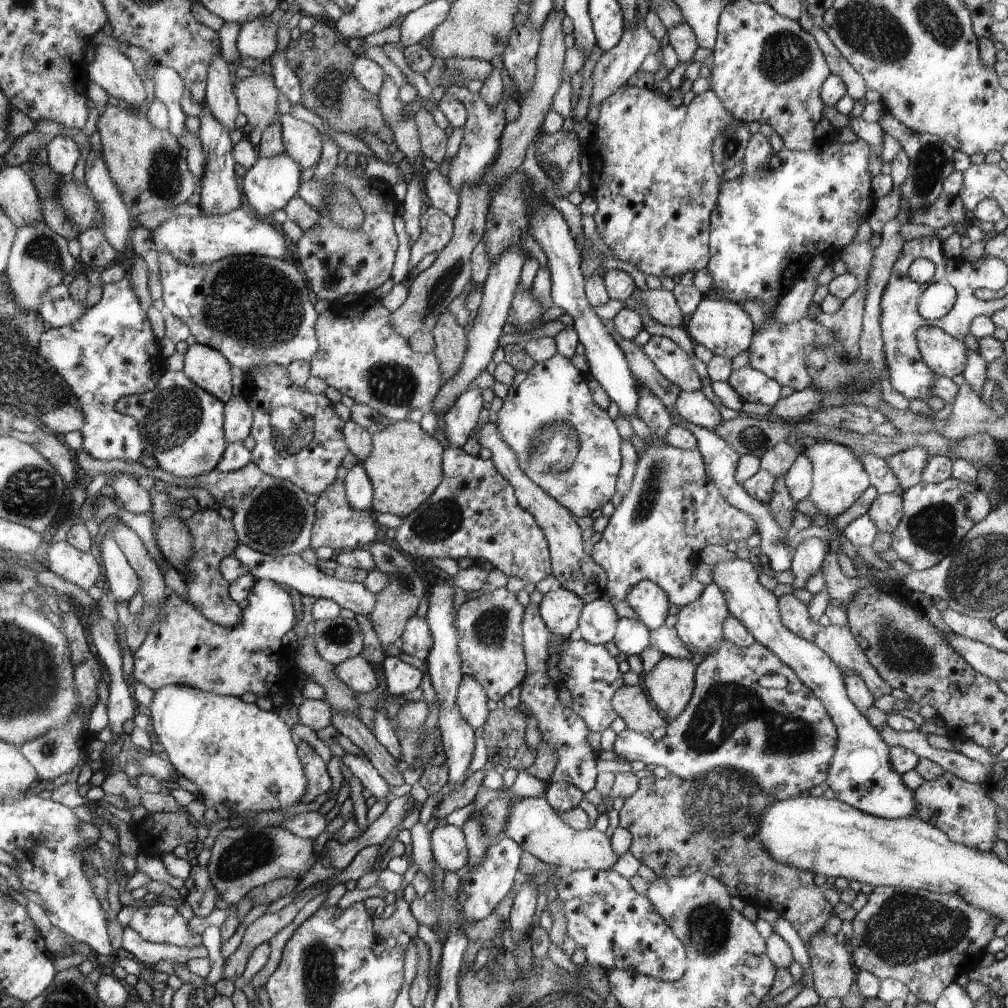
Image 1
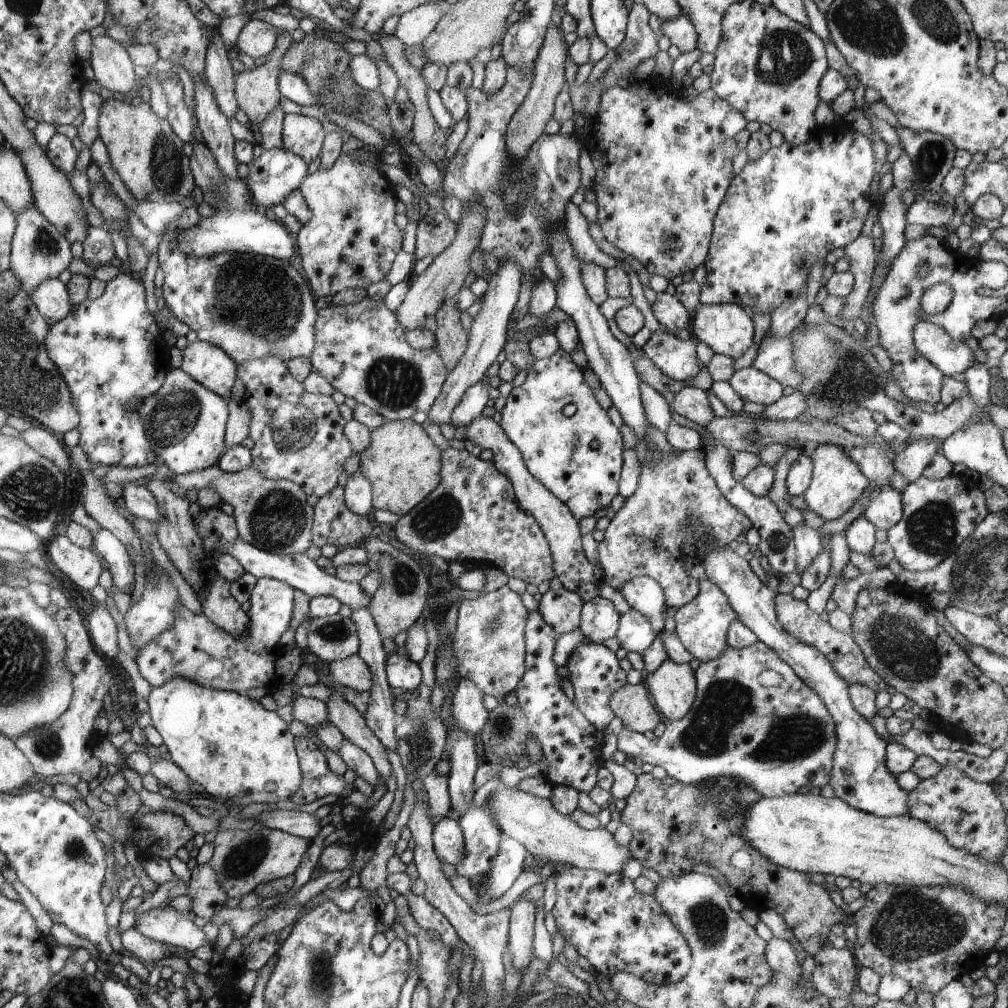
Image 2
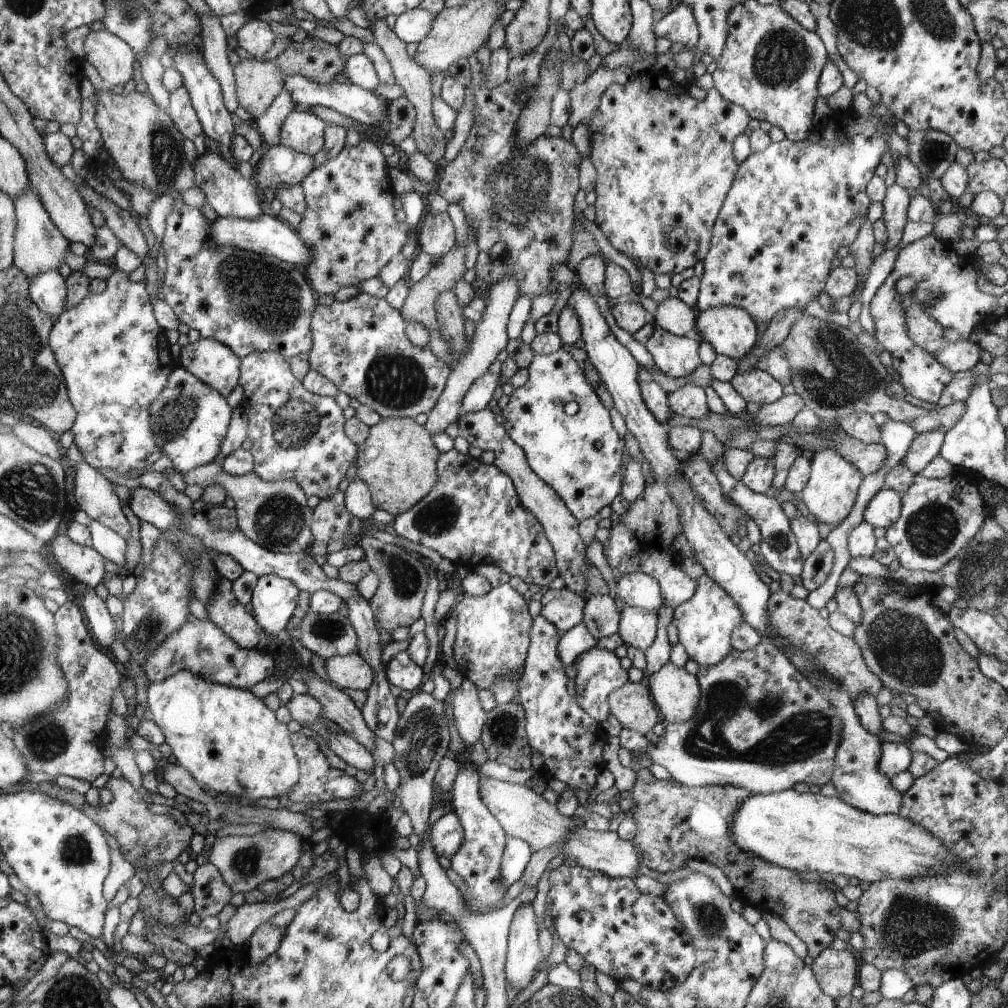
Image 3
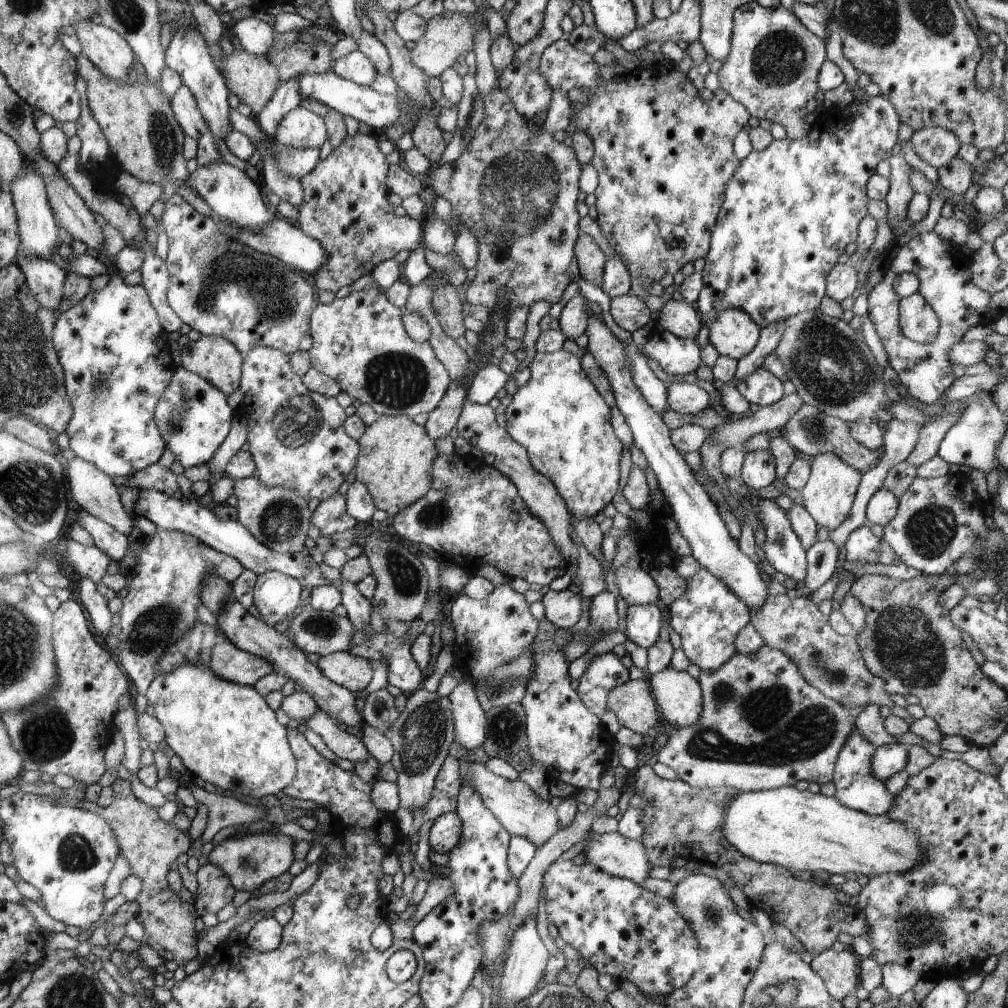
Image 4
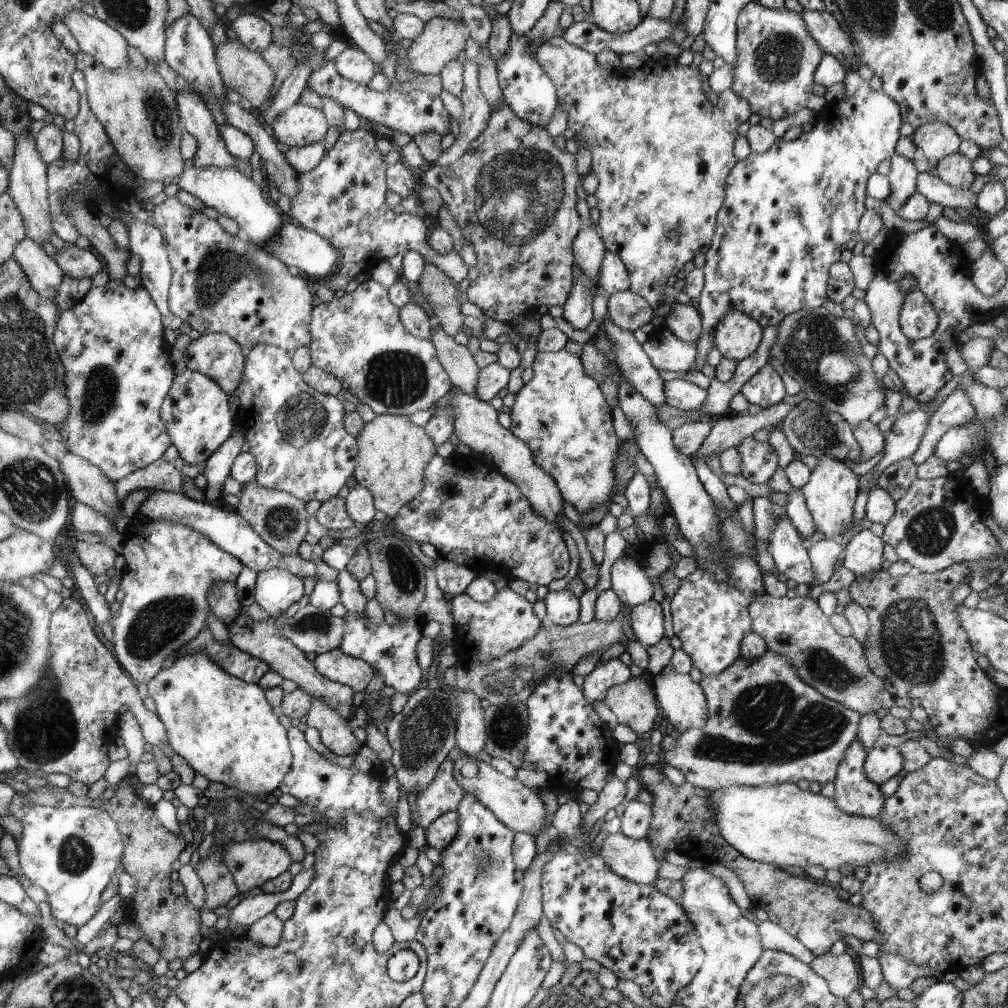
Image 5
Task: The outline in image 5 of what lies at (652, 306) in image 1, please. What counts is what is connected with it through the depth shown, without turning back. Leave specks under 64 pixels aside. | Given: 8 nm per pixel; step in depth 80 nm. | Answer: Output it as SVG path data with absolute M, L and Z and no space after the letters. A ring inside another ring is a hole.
M674 302L668 316L665 316L664 328L682 339L695 343L702 332L702 319L696 306Z

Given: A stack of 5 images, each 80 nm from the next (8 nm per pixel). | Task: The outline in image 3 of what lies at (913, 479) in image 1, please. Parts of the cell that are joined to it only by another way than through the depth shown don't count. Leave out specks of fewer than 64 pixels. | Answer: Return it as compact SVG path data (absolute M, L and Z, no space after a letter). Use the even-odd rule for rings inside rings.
M932 430L918 435L908 448L908 454L902 458L902 466L906 466L912 474L919 475L936 456L939 456L944 434L942 430Z

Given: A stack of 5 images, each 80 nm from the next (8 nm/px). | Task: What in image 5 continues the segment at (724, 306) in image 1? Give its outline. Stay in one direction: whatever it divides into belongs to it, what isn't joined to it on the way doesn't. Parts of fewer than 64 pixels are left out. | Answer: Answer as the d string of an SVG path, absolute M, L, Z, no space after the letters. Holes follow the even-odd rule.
M733 310L716 323L713 343L720 354L739 362L752 354L760 344L763 328L752 317Z

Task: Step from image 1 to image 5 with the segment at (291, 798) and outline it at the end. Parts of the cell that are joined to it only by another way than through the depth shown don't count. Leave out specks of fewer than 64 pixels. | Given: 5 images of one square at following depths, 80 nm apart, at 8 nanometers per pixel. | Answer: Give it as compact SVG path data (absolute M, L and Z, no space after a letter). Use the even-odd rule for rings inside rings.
M194 653L178 657L168 668L162 668L147 687L156 704L156 714L167 727L167 742L188 762L195 774L205 776L215 787L228 791L236 788L255 797L273 794L283 784L282 778L290 772L292 752L284 726L280 726L272 706L264 698L264 690L256 683L246 684L228 674L208 655Z

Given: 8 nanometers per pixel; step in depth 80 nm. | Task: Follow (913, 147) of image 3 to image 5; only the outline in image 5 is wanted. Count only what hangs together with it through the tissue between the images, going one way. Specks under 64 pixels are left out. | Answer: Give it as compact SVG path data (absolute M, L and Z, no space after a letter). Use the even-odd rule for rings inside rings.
M938 121L919 126L915 129L912 140L918 154L935 163L945 156L958 153L962 142L952 127Z

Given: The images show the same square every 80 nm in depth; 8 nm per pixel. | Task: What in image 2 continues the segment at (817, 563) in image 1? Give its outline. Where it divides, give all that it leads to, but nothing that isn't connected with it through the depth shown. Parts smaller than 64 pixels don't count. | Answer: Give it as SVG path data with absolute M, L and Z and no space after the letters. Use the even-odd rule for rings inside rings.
M798 524L792 532L796 548L796 573L802 575L812 560L824 550L822 538L818 529L808 528L806 524Z

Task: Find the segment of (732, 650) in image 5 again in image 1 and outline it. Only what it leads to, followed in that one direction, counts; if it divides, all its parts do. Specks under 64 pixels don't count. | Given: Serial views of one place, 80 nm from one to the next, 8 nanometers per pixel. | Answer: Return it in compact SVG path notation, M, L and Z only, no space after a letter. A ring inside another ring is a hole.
M716 584L705 586L700 597L682 607L677 615L678 637L690 652L708 656L723 642L724 622L730 610Z

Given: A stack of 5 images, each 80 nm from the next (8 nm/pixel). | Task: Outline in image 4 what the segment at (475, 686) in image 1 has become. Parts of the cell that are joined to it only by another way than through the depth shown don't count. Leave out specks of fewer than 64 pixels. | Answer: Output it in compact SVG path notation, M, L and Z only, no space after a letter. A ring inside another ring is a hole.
M461 681L447 696L451 702L455 741L467 750L480 747L486 738L486 714L476 698L476 688L470 681Z

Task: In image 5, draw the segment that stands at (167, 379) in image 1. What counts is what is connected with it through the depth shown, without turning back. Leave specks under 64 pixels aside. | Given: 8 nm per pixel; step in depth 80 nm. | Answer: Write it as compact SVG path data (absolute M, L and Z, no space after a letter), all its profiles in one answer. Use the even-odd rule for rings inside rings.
M186 369L177 374L161 408L161 416L172 444L186 465L204 464L208 457L232 434L232 412L228 396L222 387L208 375Z

